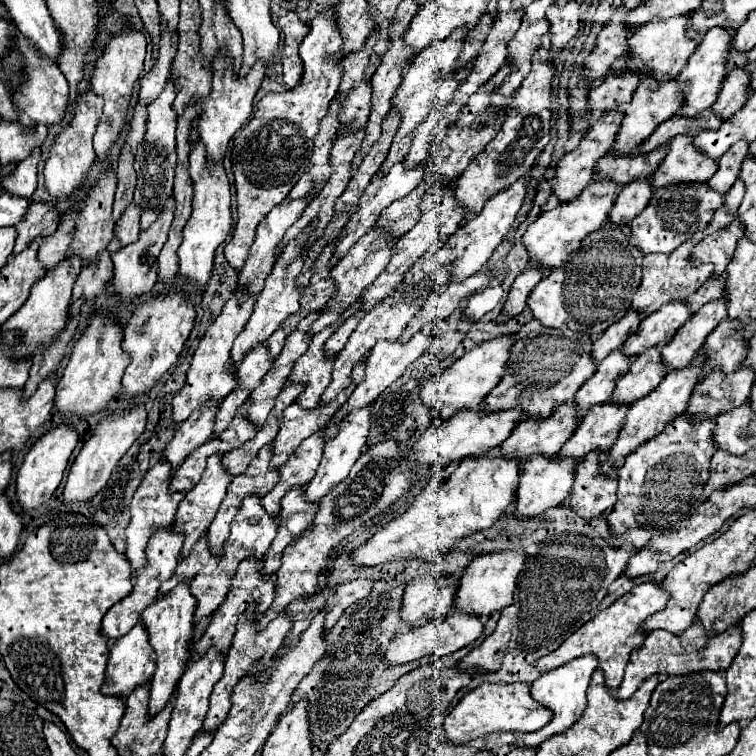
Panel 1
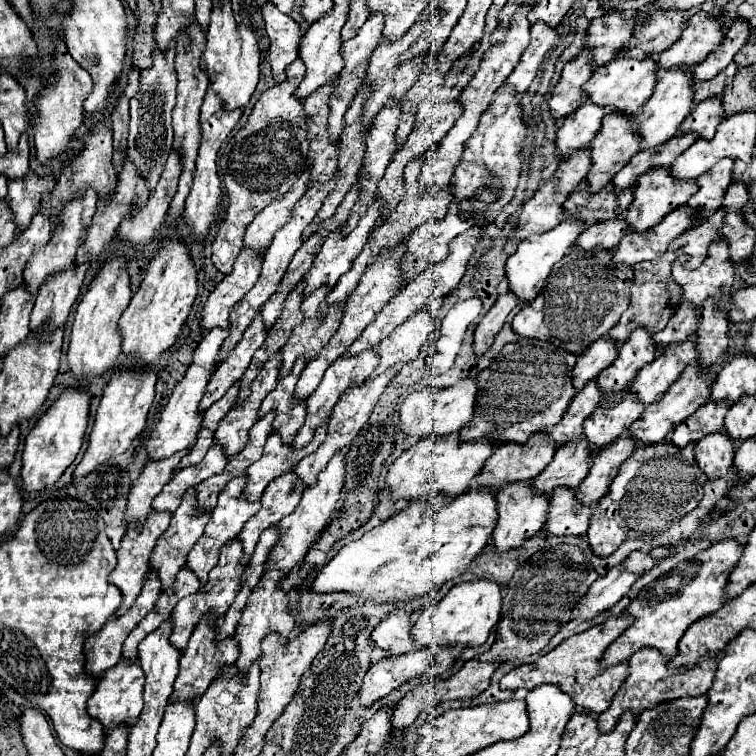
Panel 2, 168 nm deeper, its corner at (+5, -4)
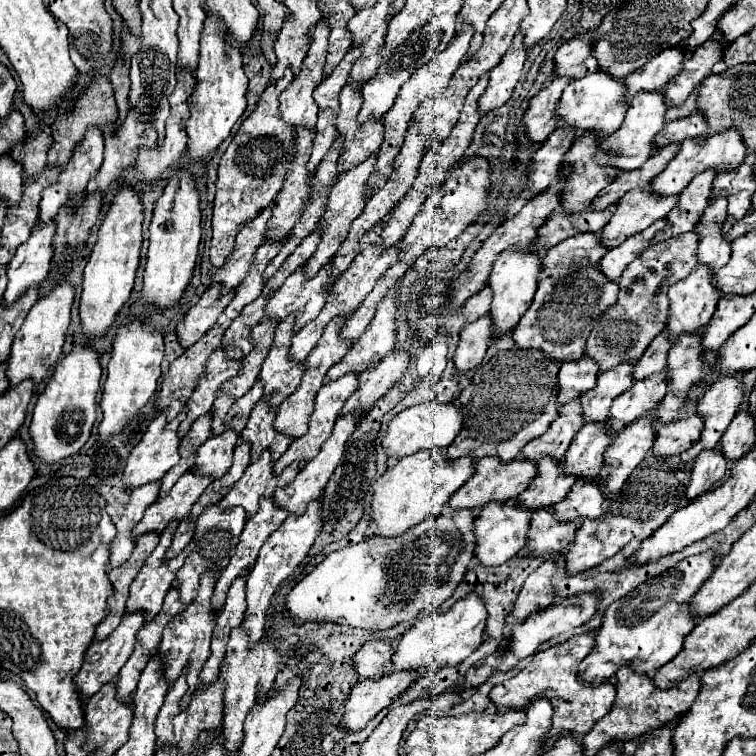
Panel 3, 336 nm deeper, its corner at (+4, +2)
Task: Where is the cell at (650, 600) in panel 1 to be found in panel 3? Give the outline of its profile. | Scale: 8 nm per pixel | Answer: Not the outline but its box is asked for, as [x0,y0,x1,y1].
[490,631,616,743]

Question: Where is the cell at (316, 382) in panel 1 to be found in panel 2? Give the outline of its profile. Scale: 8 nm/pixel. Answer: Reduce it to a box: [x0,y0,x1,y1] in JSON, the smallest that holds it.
[259,359,305,445]

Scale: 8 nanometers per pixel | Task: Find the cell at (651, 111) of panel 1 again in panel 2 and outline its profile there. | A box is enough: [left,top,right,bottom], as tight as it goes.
[587,113,639,193]

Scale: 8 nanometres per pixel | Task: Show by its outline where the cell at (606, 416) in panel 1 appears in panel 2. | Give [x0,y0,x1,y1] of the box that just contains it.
[531,439,593,495]

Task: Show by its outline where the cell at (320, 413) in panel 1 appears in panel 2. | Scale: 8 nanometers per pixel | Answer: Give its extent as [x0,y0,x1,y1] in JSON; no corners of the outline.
[243,425,327,501]

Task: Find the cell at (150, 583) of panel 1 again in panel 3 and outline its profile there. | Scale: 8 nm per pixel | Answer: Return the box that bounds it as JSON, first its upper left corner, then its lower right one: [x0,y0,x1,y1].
[74,611,144,699]

